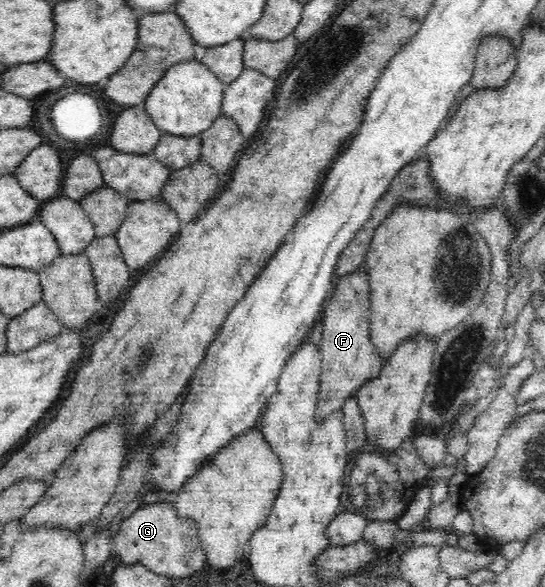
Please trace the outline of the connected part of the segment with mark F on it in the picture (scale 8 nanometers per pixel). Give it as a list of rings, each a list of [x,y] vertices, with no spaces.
[[[358,270],[340,278],[340,281],[334,282],[329,305],[322,309],[320,316],[320,321],[323,324],[322,344],[320,345],[323,358],[321,361],[320,391],[317,408],[315,409],[315,418],[318,423],[322,423],[326,417],[330,417],[332,411],[342,409],[344,401],[348,397],[357,395],[357,392],[364,386],[364,382],[377,379],[383,369],[383,359],[375,350],[371,340],[371,329],[369,326],[371,304],[368,273]]]

